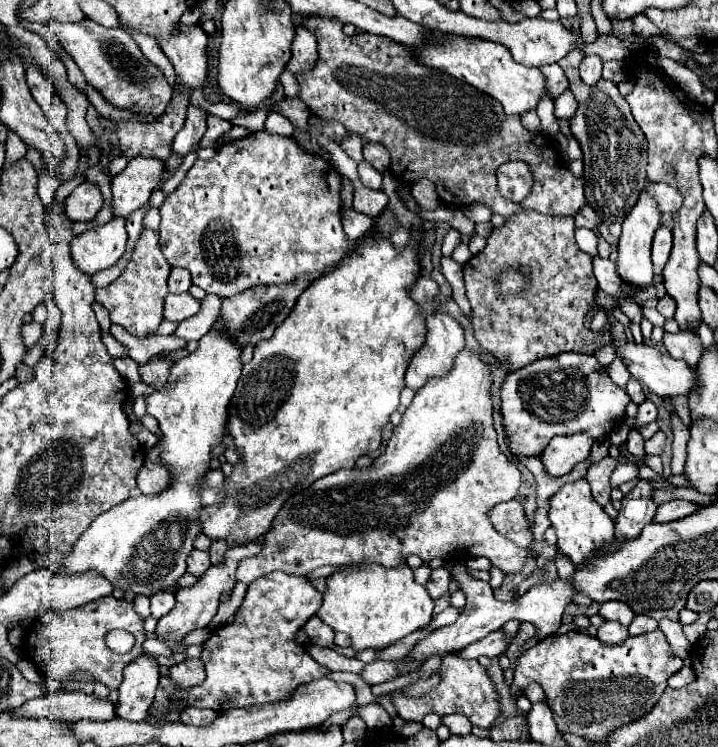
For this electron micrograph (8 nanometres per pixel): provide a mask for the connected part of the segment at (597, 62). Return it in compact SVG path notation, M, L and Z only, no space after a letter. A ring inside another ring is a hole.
M597 55L591 57L583 57L581 67L579 67L579 75L583 79L583 83L587 85L595 85L601 79L601 69L603 69L603 61Z

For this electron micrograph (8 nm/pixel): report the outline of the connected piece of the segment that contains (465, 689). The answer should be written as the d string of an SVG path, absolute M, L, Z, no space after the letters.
M445 655L441 663L441 683L435 687L431 693L411 699L405 695L393 695L393 705L399 713L401 719L405 721L421 721L427 713L437 713L437 715L449 715L449 713L463 713L469 717L469 721L477 727L489 729L493 721L499 717L499 701L497 701L497 691L495 685L491 683L487 671L479 665L475 659L461 659L457 655Z

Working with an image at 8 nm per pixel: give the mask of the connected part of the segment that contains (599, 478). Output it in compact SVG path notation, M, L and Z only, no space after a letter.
M607 455L603 461L595 463L589 467L587 471L587 481L591 485L591 491L593 491L593 499L605 507L609 501L611 501L611 485L609 485L609 477L613 473L613 469L619 465L619 463L625 463L627 459L623 455L619 455L617 459Z

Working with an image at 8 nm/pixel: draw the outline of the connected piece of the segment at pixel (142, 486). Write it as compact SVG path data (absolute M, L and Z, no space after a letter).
M145 461L137 471L135 479L137 479L137 489L145 495L155 495L157 491L169 487L169 471L165 471L165 467L155 461Z

